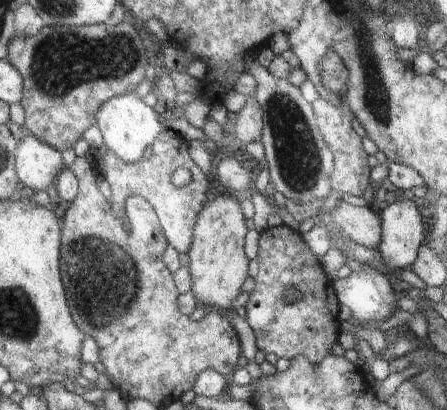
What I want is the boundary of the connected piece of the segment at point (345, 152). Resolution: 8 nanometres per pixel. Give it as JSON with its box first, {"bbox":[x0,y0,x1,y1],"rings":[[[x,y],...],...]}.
{"bbox":[311,97,370,196],"rings":[[[322,97],[311,103],[311,107],[315,114],[320,134],[333,154],[332,190],[334,189],[341,194],[346,192],[346,194],[362,196],[364,190],[366,190],[366,186],[368,186],[370,166],[368,166],[368,154],[362,148],[362,140],[360,140],[360,136],[352,128],[354,116],[352,116],[351,108],[344,108],[342,106],[339,106],[339,108],[334,107]]]}

